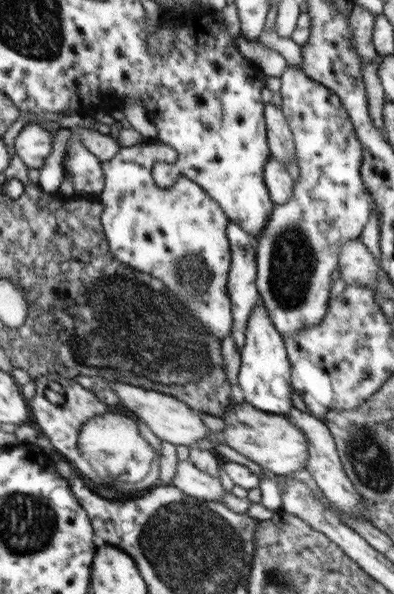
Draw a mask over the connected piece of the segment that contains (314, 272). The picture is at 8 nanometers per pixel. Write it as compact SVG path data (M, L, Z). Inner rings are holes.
M287 66L281 80L281 110L295 141L300 177L295 180L288 201L282 205L274 204L265 229L255 241L256 287L264 307L268 309L272 325L283 338L288 338L288 335L316 326L324 320L333 287L332 273L338 267L340 247L348 240L360 239L375 203L361 178L362 146L340 98L324 85L309 79L301 68Z

